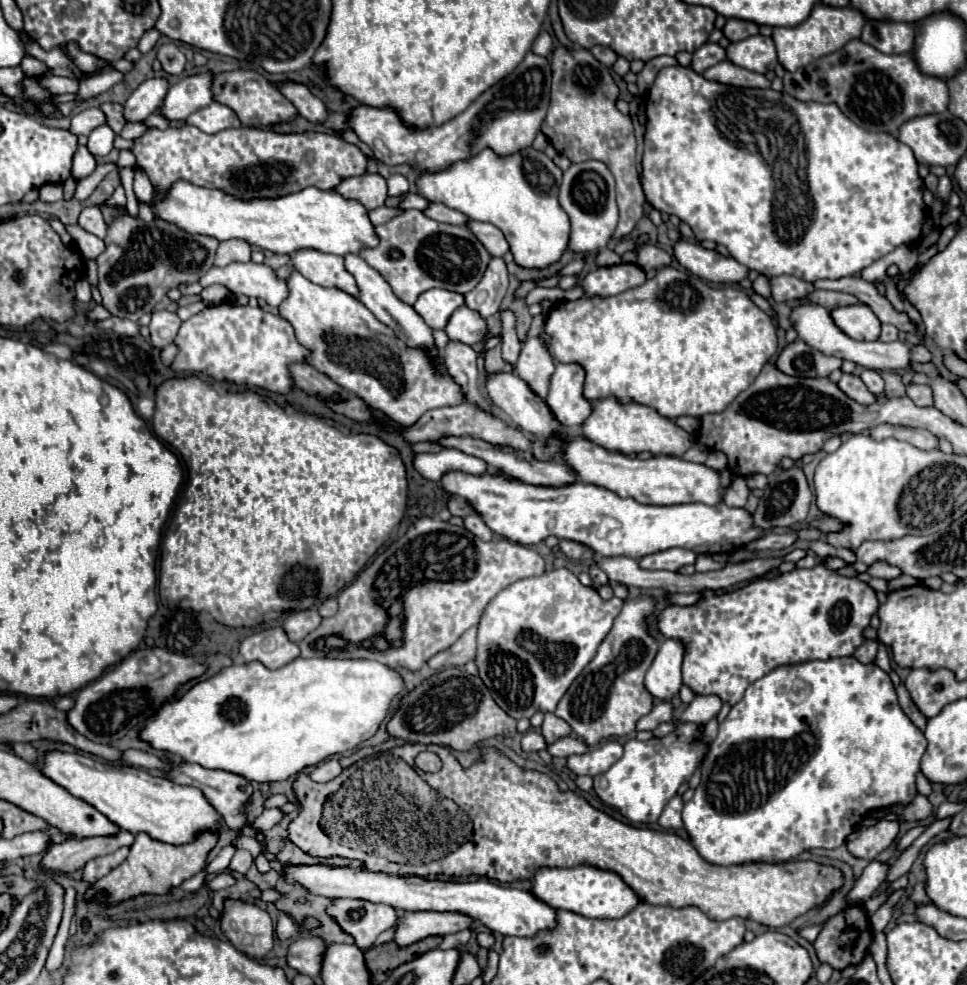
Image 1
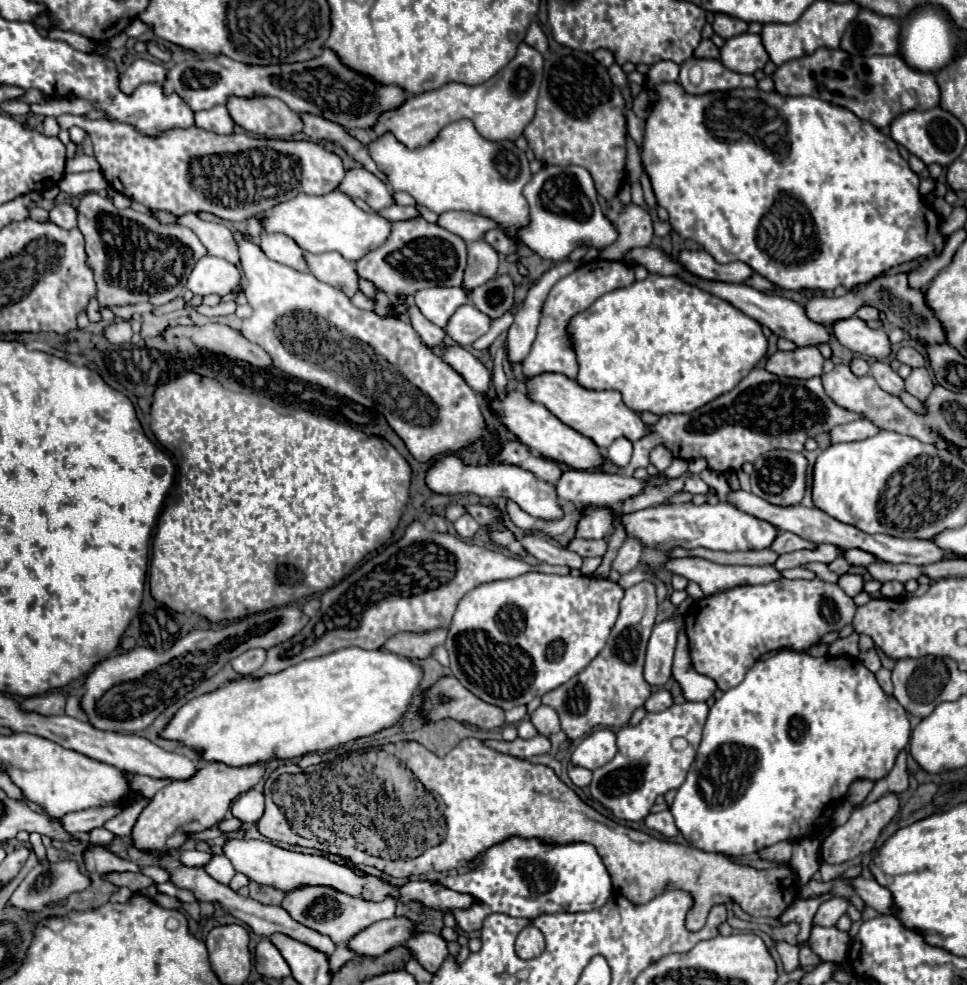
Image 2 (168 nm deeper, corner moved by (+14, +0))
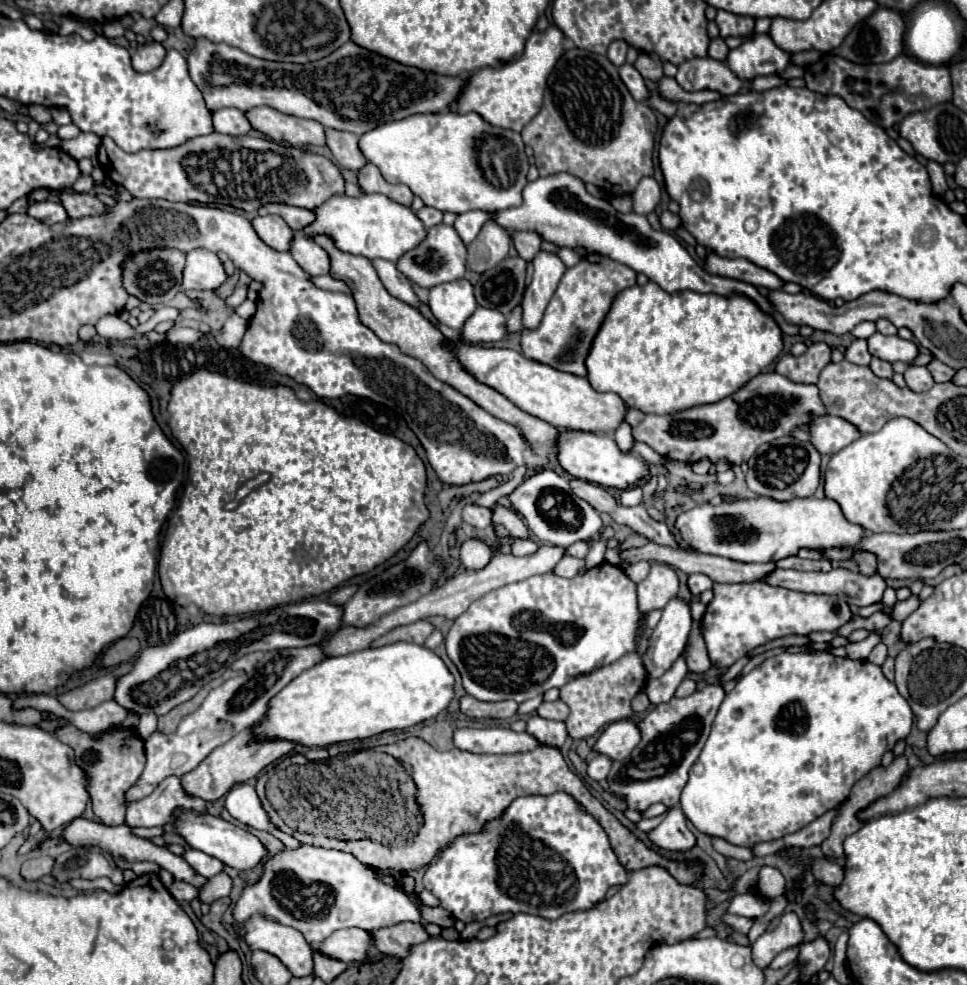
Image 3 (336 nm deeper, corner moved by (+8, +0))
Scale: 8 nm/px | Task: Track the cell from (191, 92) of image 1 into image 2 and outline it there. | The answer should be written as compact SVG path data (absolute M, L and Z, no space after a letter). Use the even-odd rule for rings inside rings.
M324 50L318 58L308 60L308 62L298 62L298 64L276 64L276 66L246 66L240 64L228 56L216 56L210 60L186 60L176 64L172 70L168 70L166 80L164 80L164 94L178 94L192 112L212 108L216 104L226 104L226 98L236 94L236 96L252 96L252 94L268 94L284 100L288 108L294 112L310 112L316 116L324 116L330 122L336 122L344 128L364 128L368 130L374 122L376 116L384 110L396 108L404 100L404 90L398 86L380 86L372 78L364 78L354 70L348 70L338 56L332 50Z

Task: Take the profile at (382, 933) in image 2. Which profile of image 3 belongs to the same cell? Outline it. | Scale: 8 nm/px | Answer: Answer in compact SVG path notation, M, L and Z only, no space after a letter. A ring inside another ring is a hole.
M346 928L346 930L338 930L332 936L328 936L326 940L322 940L316 950L322 956L340 960L340 962L358 962L366 956L366 952L376 950L374 944L370 944L370 934L366 930L360 928Z

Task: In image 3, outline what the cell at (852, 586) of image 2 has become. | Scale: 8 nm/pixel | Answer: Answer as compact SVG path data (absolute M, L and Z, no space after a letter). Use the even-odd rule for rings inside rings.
M834 568L830 572L798 572L798 570L774 570L764 582L772 586L782 586L788 590L798 590L798 592L812 592L812 594L834 594L842 598L848 604L854 606L870 606L878 604L882 600L882 594L886 590L886 580L882 576L862 576L858 572L846 570L846 568Z

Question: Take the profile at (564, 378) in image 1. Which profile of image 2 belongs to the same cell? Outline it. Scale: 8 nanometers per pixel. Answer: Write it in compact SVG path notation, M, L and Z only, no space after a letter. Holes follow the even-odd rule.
M596 258L592 262L582 264L580 268L576 268L572 274L560 278L542 308L542 318L538 324L538 336L532 344L532 350L528 354L528 358L522 362L522 374L526 380L540 376L542 372L560 372L564 376L568 376L570 380L576 378L578 374L578 362L576 362L576 354L572 348L572 342L566 334L566 324L568 320L578 314L584 312L594 300L598 300L602 294L618 290L618 288L626 288L630 284L634 284L634 268L630 268L624 262L608 262L604 258Z

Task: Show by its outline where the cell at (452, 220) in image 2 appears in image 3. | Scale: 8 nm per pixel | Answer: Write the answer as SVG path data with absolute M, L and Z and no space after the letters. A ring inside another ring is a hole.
M554 174L548 178L538 178L534 182L526 184L526 190L522 194L522 204L502 210L498 214L488 214L482 210L472 210L458 214L454 228L464 244L470 244L482 224L486 220L498 220L506 230L532 230L538 232L544 240L550 240L558 244L560 248L576 248L582 246L588 252L598 252L604 256L610 256L616 262L628 264L636 272L646 274L652 282L656 282L666 292L678 292L678 290L694 290L694 292L714 292L714 294L732 294L740 292L752 298L764 312L774 314L770 308L770 302L750 284L742 284L740 280L730 280L724 276L708 274L704 268L700 268L694 258L686 252L686 248L678 242L678 238L666 230L654 230L646 216L640 214L620 214L612 204L608 204L602 198L594 198L586 192L584 182L570 174Z

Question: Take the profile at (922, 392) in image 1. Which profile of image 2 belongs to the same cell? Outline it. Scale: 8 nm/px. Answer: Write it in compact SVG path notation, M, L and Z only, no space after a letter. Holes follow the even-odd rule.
M874 362L870 366L870 374L874 376L874 380L878 382L878 386L892 394L892 396L900 396L904 392L904 380L898 376L898 372L894 372L888 364L884 362Z

